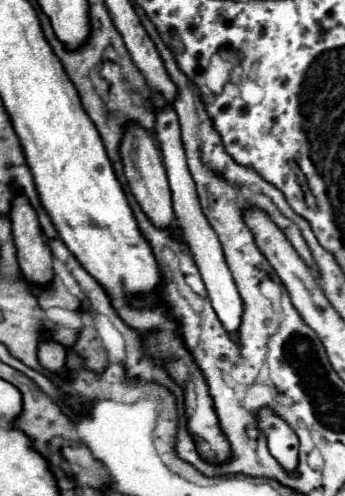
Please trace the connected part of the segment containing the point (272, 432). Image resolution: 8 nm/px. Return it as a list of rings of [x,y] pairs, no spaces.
[[[261,407],[261,411],[257,411],[257,427],[265,431],[269,453],[277,459],[277,463],[281,463],[289,475],[297,475],[299,439],[295,431],[285,423],[285,419],[273,415],[269,407]]]

